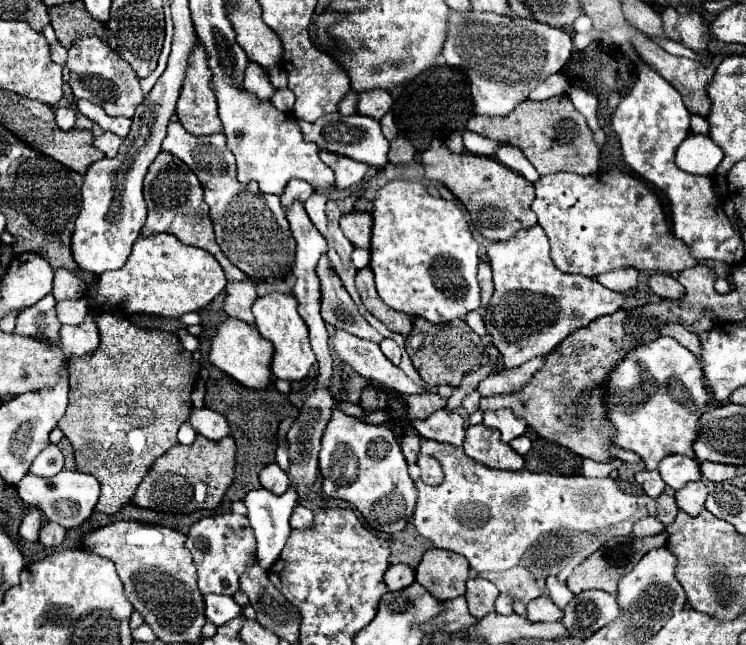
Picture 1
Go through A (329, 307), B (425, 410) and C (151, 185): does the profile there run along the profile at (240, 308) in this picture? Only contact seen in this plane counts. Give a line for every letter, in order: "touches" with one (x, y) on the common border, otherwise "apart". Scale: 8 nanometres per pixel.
A: apart
B: apart
C: touches (239, 281)

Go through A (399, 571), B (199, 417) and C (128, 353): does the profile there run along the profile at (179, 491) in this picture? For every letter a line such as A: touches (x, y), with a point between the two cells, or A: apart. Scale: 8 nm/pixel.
A: apart
B: touches (211, 437)
C: touches (150, 469)

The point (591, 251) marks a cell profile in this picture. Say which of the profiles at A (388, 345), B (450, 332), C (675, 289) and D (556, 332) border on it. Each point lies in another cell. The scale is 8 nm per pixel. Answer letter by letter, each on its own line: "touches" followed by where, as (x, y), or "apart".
A: apart
B: apart
C: touches (665, 272)
D: touches (552, 259)

